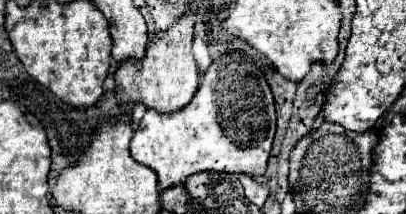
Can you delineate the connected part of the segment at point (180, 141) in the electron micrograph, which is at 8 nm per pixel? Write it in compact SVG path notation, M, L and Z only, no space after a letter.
M232 53L220 57L208 67L206 75L202 75L202 83L194 99L182 111L176 111L174 115L158 115L156 111L146 111L130 141L130 155L138 163L156 171L160 189L184 183L190 175L202 171L260 177L266 171L266 161L270 155L274 131L276 131L274 99L264 79L264 73L252 63L250 57Z

